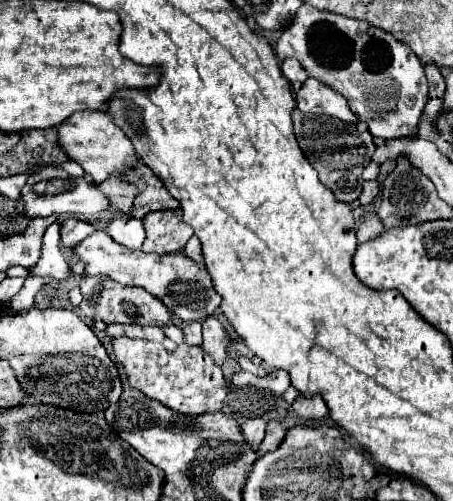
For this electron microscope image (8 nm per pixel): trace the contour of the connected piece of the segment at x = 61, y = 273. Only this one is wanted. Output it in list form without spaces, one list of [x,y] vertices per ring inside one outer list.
[[[55,221],[53,225],[49,225],[49,229],[43,235],[43,251],[41,251],[41,259],[29,271],[29,275],[43,277],[43,279],[67,279],[69,267],[65,263],[65,257],[60,249],[60,223]]]

